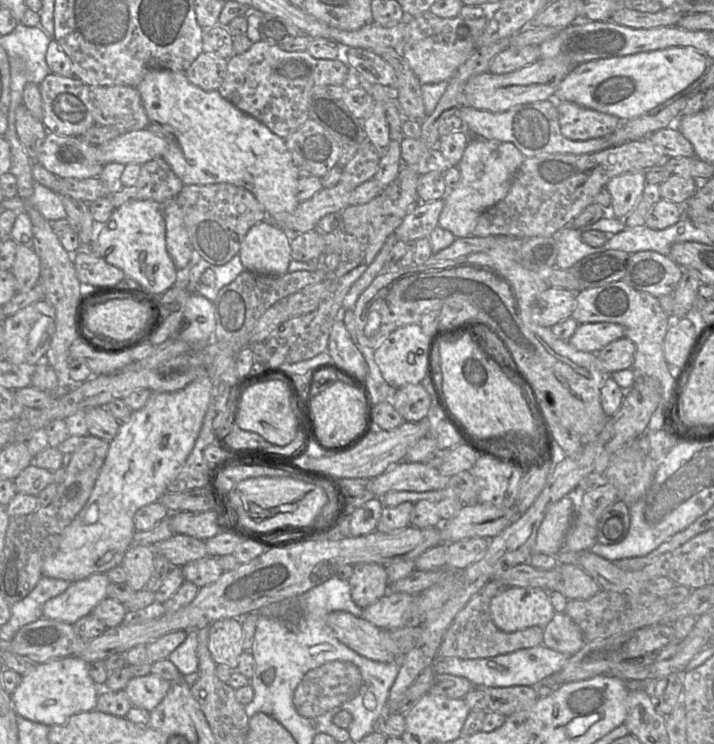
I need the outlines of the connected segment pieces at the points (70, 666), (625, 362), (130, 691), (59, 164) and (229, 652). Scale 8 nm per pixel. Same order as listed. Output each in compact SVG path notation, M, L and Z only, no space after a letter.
M76 656L37 664L28 673L22 675L20 684L11 694L17 716L51 727L66 723L73 715L93 711L101 687L92 680L89 665Z
M627 337L611 342L595 352L600 369L610 375L613 372L632 368L636 352L635 344Z
M155 674L134 677L125 687L132 707L153 710L167 695L171 682Z
M48 132L42 144L38 164L59 178L96 178L103 166L95 161L95 145L79 136Z
M226 618L209 625L208 650L217 665L236 669L243 653L243 618Z

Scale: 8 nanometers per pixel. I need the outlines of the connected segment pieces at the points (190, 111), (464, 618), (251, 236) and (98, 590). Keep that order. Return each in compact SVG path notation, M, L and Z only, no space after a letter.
M168 69L149 70L136 87L142 99L149 125L147 129L166 142L163 159L184 185L229 183L250 191L267 211L267 217L293 212L299 205L296 198L300 175L285 139L273 133L265 124L242 112L221 96L218 90L205 91L193 85L185 72Z
M477 593L456 615L439 646L436 659L457 657L460 659L489 658L532 648L543 643L544 627L532 626L516 632L505 632L493 621L490 610L491 598Z
M264 219L249 230L239 256L245 271L283 275L292 260L290 240L282 229Z
M95 573L71 583L63 593L43 605L43 618L73 625L91 614L95 606L107 597L109 584L105 573Z

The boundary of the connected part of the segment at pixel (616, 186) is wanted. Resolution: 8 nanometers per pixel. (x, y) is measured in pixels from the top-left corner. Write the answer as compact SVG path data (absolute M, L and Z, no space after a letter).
M643 170L624 173L610 179L605 188L612 196L611 215L624 219L639 201L646 183Z

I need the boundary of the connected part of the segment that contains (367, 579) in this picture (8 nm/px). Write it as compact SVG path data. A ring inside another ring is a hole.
M359 563L354 566L348 582L353 601L362 609L389 592L386 568L376 563Z

